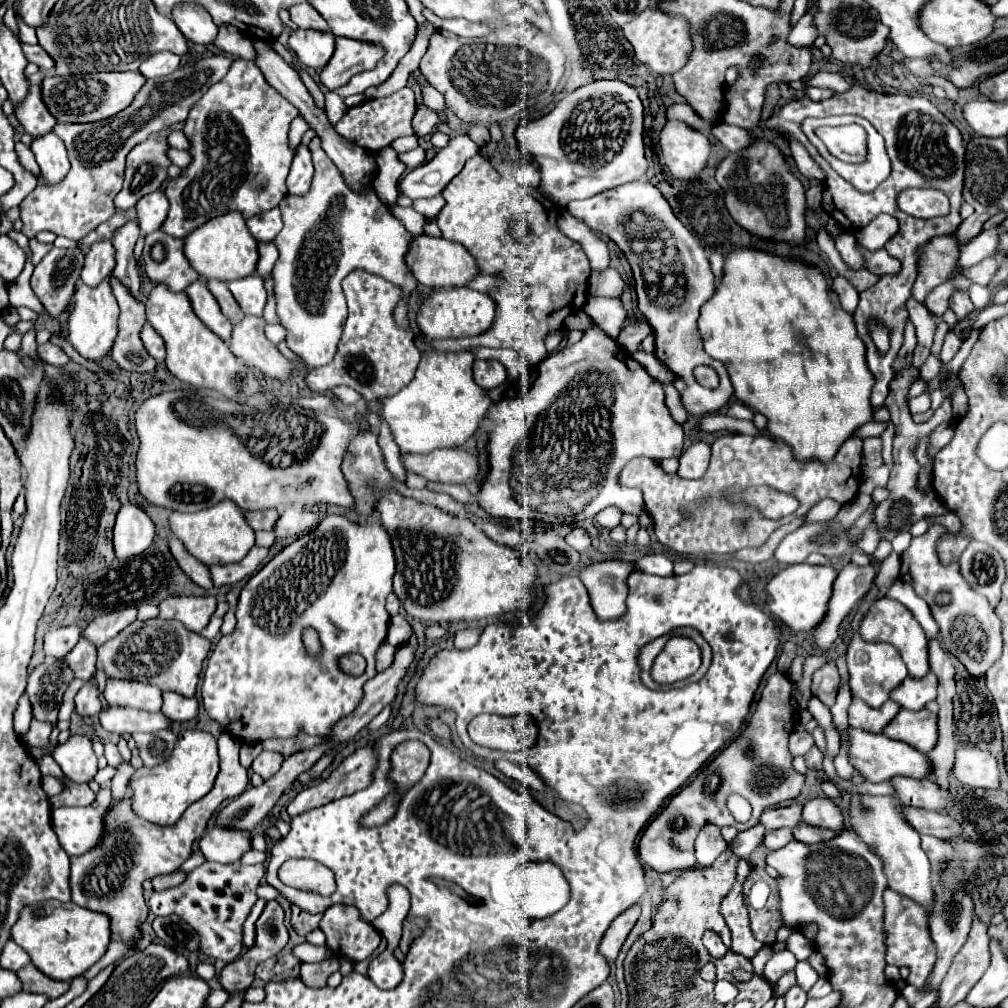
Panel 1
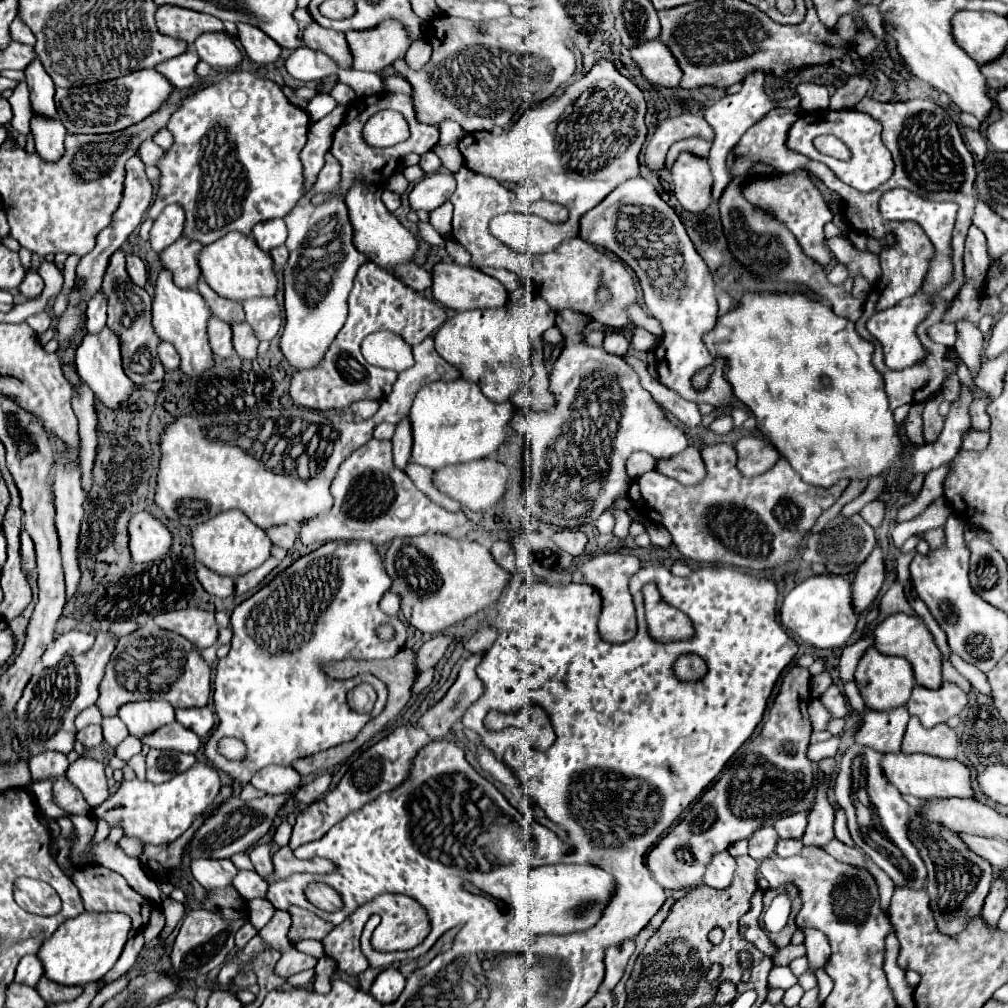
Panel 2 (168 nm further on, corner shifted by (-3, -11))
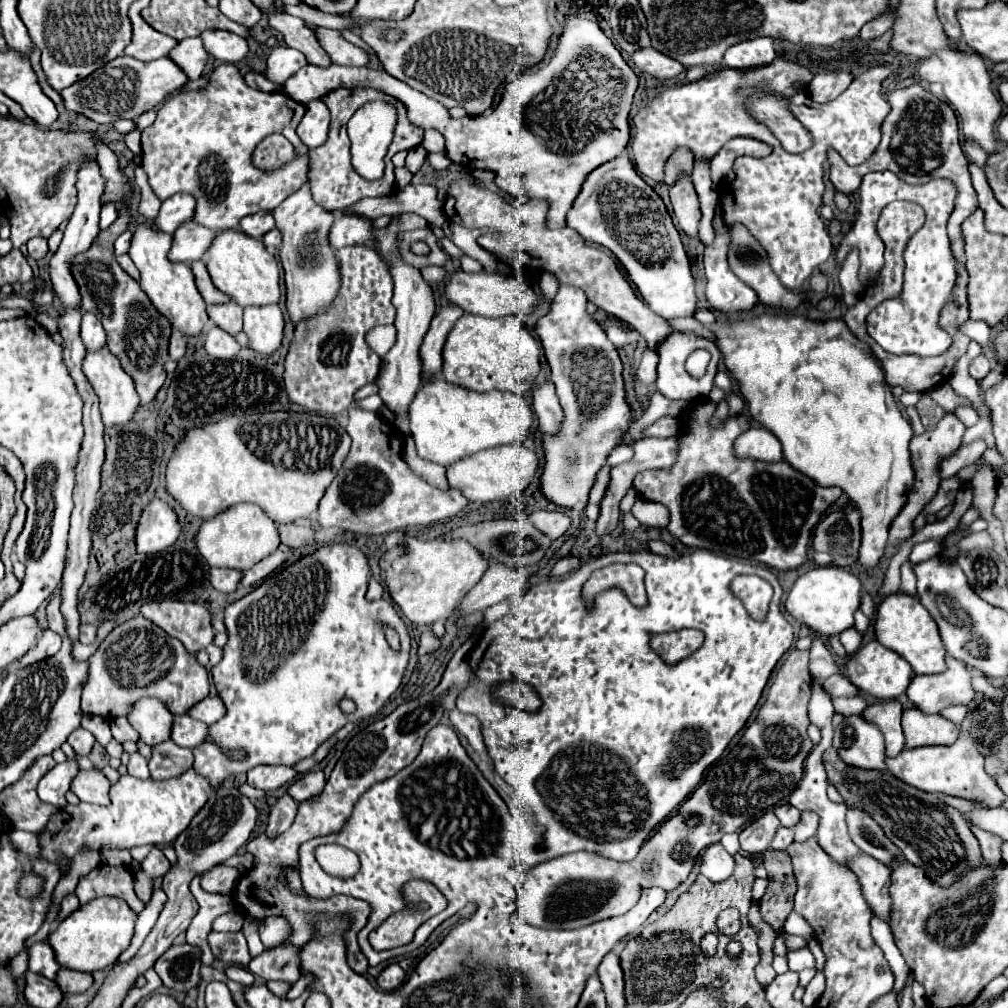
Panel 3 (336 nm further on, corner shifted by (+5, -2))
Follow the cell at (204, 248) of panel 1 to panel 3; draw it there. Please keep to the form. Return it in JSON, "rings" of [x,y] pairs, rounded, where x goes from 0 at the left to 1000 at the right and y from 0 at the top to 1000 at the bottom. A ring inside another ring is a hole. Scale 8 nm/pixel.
{"rings":[[[236,227],[220,229],[212,235],[208,247],[202,251],[202,261],[206,265],[210,281],[224,293],[230,295],[238,305],[276,301],[278,297],[278,269],[270,251],[264,249],[262,241],[246,235]]]}

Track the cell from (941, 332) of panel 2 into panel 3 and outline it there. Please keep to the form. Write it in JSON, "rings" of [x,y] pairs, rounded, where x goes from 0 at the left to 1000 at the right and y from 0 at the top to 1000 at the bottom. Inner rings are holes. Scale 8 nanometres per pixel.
{"rings":[[[958,318],[952,322],[952,328],[962,336],[968,336],[972,342],[978,342],[984,334],[984,326],[974,318]]]}

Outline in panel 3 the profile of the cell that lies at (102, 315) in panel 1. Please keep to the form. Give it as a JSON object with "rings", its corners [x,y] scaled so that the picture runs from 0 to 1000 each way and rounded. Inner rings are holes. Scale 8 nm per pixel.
{"rings":[[[103,342],[97,348],[87,348],[85,350],[85,354],[81,358],[81,368],[87,374],[89,382],[93,384],[95,392],[99,394],[99,410],[101,410],[103,422],[121,422],[121,420],[127,420],[133,414],[139,396],[137,396],[137,390],[133,386],[133,378],[119,364],[119,358],[115,356],[115,352],[109,350],[107,342]]]}

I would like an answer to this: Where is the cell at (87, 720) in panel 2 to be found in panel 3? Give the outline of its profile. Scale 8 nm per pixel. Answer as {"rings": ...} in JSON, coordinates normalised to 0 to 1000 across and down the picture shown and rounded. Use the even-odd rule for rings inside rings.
{"rings":[[[83,707],[83,709],[81,709],[81,721],[83,721],[83,723],[89,723],[89,727],[95,731],[95,735],[97,735],[99,739],[105,739],[105,737],[111,733],[107,715],[101,713],[101,711],[97,711],[97,709],[87,709],[87,707]]]}

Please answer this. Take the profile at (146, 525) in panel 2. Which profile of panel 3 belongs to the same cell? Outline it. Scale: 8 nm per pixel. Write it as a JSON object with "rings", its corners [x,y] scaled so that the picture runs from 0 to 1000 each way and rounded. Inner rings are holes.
{"rings":[[[151,495],[139,511],[135,523],[135,547],[155,549],[169,543],[179,531],[175,509],[159,495]]]}

